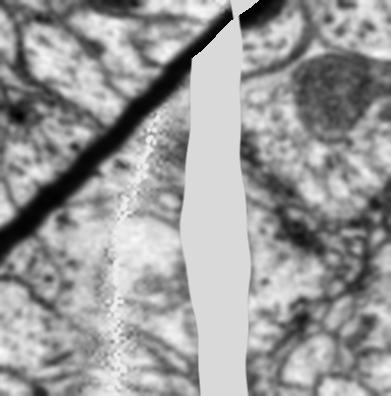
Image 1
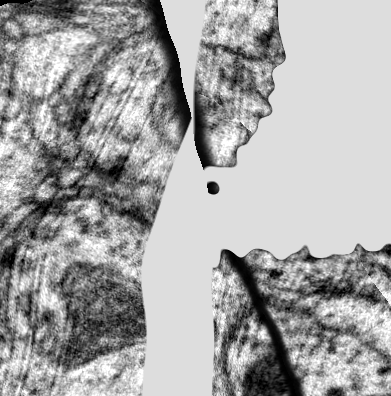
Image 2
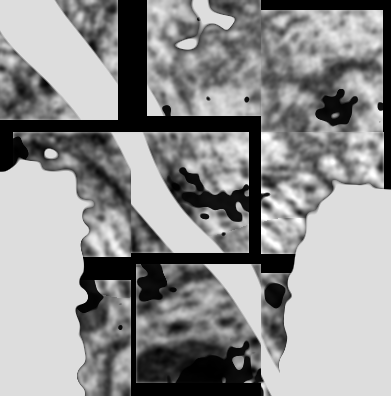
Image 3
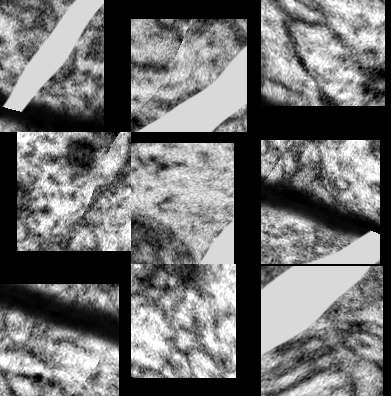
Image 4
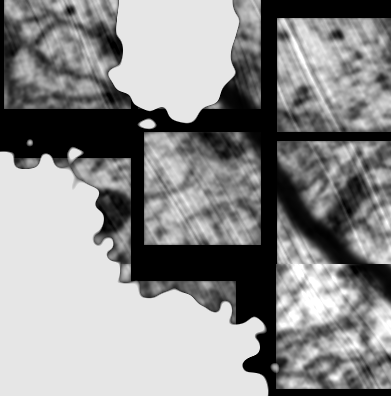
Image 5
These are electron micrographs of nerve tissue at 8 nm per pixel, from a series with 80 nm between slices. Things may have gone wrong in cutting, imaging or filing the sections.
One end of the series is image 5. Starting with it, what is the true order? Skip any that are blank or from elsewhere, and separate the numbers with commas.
5, 4, 3, 2, 1

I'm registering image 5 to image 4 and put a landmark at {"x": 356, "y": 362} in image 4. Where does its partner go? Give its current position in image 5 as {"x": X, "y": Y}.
{"x": 284, "y": 376}

